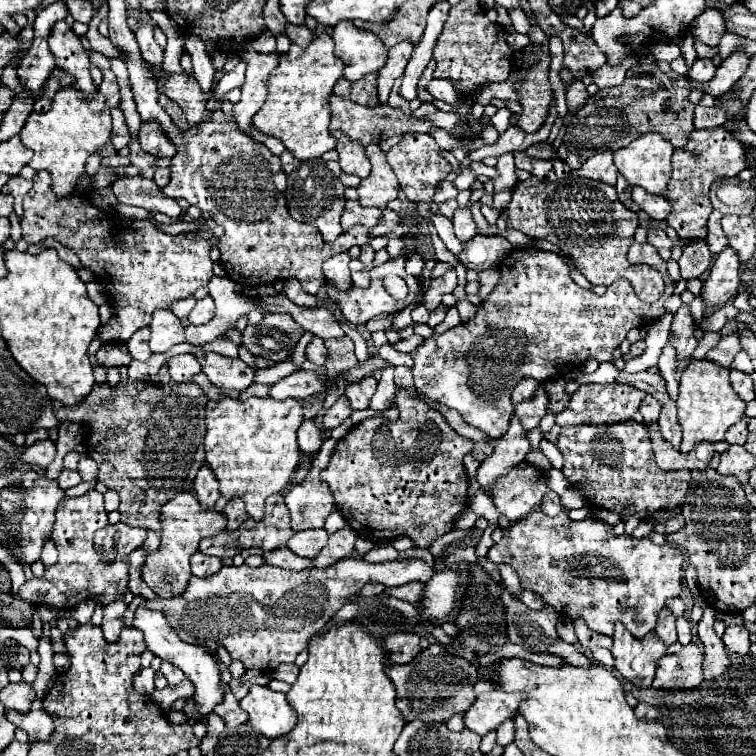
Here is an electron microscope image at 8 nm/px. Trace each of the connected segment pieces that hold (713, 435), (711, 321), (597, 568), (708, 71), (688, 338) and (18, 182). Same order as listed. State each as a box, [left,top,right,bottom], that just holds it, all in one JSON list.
[[677,359,747,453],[695,303,739,333],[489,511,683,639],[689,59,715,83],[669,305,697,365],[1,177,33,217]]

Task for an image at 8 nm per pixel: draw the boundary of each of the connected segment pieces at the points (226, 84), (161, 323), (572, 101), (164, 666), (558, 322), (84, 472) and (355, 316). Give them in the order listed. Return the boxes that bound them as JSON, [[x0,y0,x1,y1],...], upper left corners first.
[[213,59,245,99],[149,309,185,353],[567,81,589,109],[159,663,185,685],[411,243,673,439],[79,455,97,481],[327,257,419,325]]

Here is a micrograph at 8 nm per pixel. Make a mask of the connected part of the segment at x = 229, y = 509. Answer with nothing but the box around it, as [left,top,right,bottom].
[223,499,249,531]

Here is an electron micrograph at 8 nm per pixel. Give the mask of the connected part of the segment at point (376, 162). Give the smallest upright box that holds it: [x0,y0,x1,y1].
[357,143,399,209]

